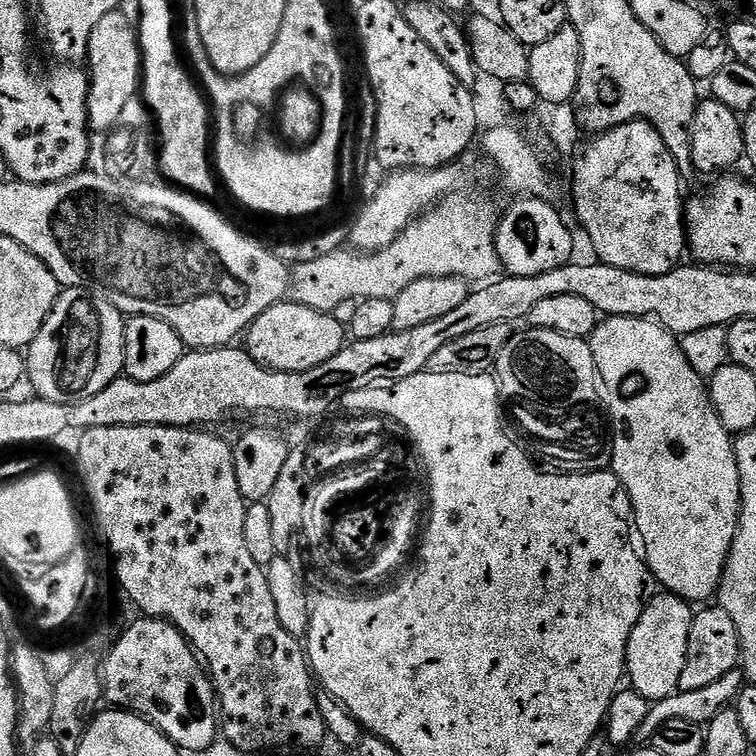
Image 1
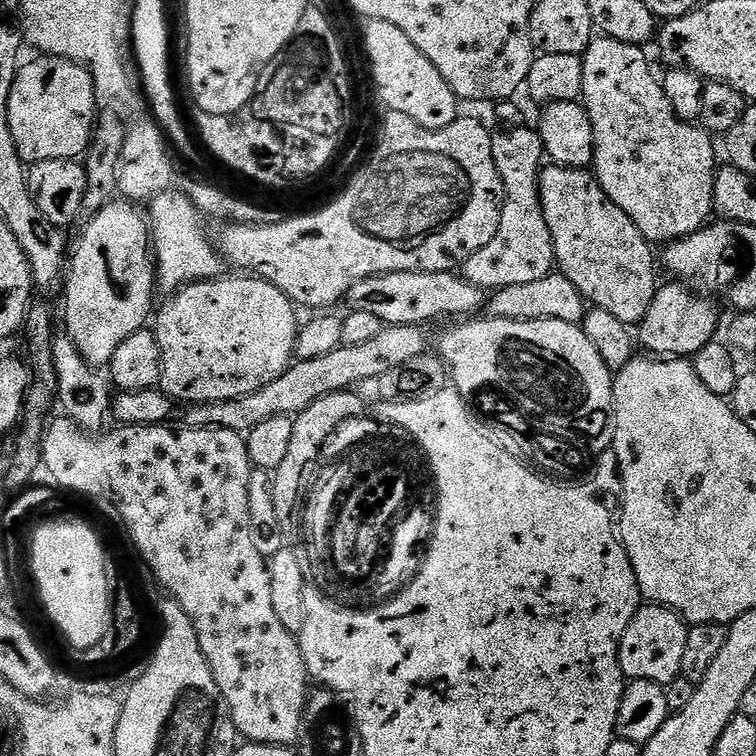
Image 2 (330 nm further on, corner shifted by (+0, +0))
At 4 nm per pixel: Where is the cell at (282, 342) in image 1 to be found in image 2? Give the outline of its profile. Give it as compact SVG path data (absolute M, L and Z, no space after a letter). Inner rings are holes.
M227 274L221 275L219 278L215 280L198 280L194 284L185 284L183 288L180 289L179 292L175 293L171 298L165 299L168 300L164 305L159 305L158 311L154 316L154 324L156 320L156 325L154 325L154 331L156 334L156 341L158 342L158 346L160 347L160 383L159 387L165 392L166 395L172 397L173 401L179 402L180 400L184 403L184 406L199 406L201 404L216 404L219 400L241 400L243 396L246 394L254 394L254 390L262 390L262 386L267 386L269 382L274 382L274 378L278 378L285 372L289 366L289 364L293 363L294 353L296 350L296 334L298 331L298 319L296 320L296 312L297 309L294 307L291 300L288 299L288 296L284 293L281 288L275 288L270 282L266 282L265 280L259 278L248 278L252 280L243 280L243 275L240 274L232 274L236 276L227 276Z

